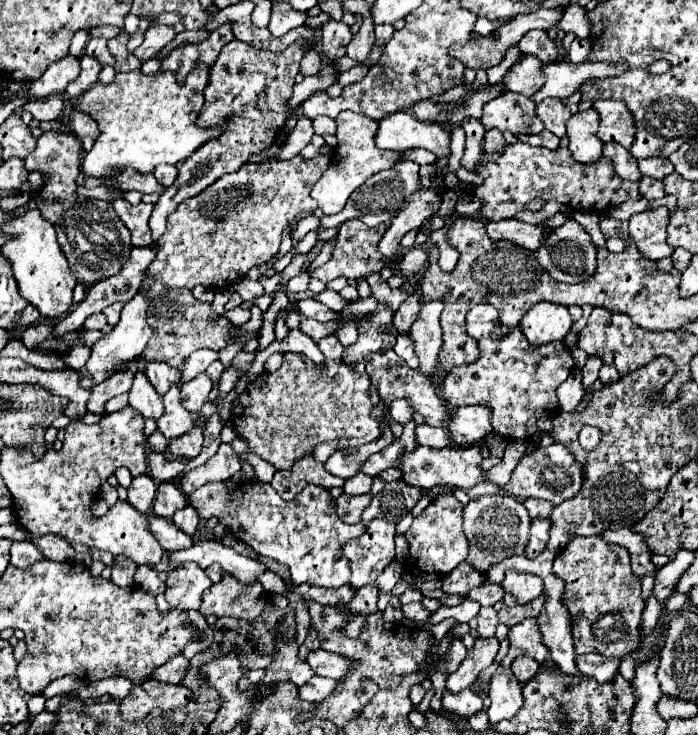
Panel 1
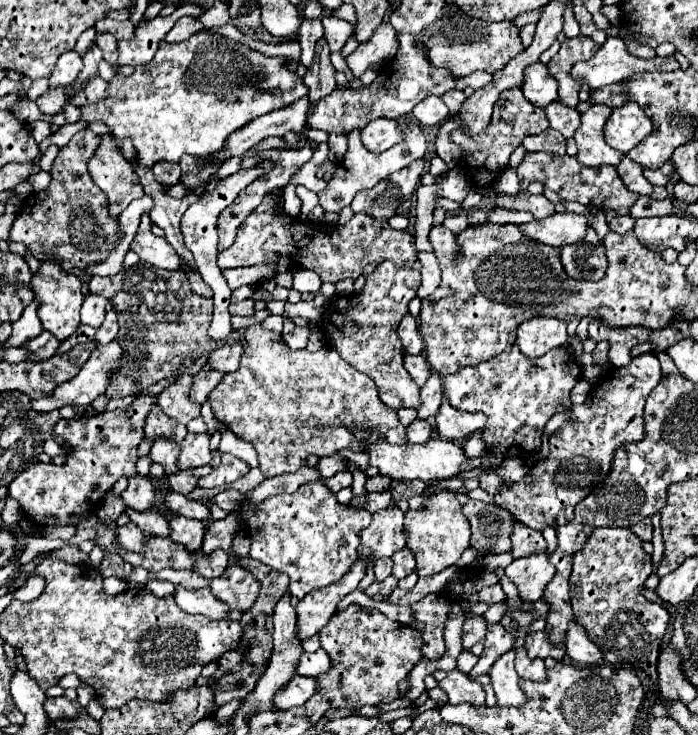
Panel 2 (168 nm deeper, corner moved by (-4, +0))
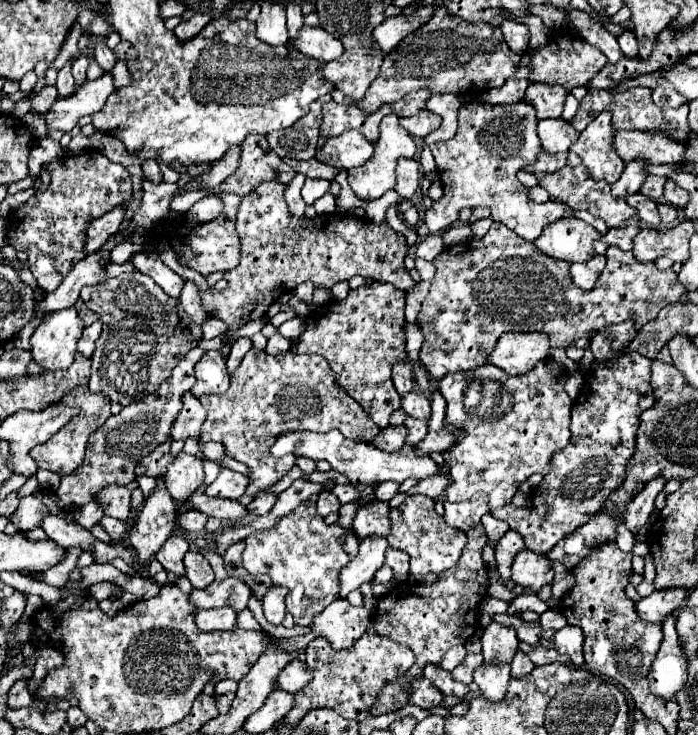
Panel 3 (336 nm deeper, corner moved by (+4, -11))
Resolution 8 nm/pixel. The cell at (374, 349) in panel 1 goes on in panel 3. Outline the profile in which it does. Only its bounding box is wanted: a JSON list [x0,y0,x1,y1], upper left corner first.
[290,283,407,427]

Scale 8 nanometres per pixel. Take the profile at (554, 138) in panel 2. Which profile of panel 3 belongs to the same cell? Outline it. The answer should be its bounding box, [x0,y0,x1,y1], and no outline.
[524,151,568,173]

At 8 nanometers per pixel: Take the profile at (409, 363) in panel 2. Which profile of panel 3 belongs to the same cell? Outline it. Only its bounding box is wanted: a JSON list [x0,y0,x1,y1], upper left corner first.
[402,391,430,419]

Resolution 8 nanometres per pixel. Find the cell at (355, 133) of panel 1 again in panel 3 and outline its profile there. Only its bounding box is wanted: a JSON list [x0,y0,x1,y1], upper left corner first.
[348,115,416,201]

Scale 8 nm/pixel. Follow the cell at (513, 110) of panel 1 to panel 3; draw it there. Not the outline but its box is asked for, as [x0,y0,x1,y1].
[424,101,574,241]

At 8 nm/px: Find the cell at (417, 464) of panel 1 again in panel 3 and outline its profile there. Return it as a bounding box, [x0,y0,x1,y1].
[270,429,438,483]

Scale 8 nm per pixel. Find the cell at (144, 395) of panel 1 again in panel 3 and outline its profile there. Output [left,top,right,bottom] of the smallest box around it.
[136,443,174,479]

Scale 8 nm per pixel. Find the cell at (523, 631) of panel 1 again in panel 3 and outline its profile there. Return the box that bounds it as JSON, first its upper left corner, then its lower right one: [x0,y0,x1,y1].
[520,643,570,665]

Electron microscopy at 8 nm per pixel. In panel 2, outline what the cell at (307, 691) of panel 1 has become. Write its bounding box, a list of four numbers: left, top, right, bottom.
[274,676,318,710]

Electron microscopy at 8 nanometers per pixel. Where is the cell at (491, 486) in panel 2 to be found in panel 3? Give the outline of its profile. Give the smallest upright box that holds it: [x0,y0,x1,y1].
[440,359,572,509]

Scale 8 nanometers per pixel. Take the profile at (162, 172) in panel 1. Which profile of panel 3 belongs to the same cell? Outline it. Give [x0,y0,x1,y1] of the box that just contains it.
[142,159,162,183]

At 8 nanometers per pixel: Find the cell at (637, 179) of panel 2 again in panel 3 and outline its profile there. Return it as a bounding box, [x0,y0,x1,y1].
[626,193,660,229]

